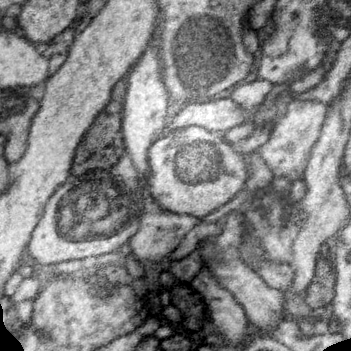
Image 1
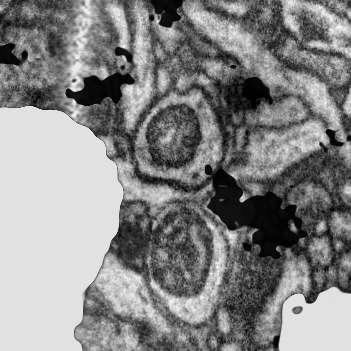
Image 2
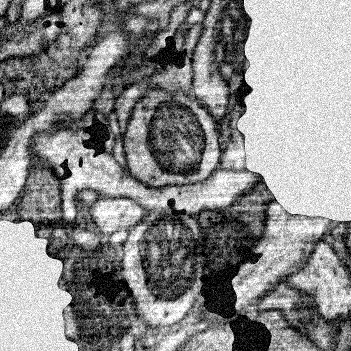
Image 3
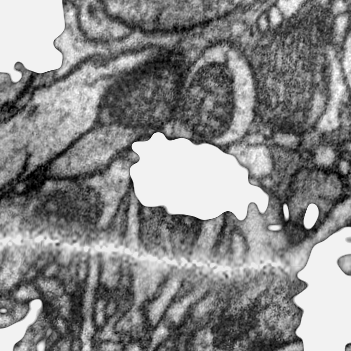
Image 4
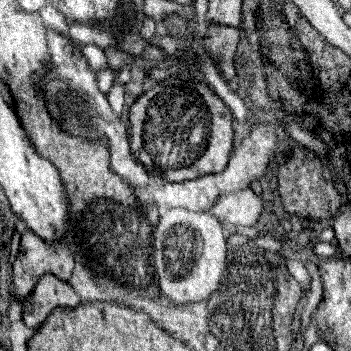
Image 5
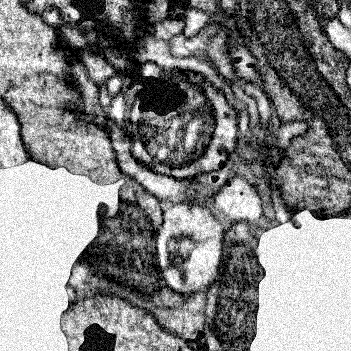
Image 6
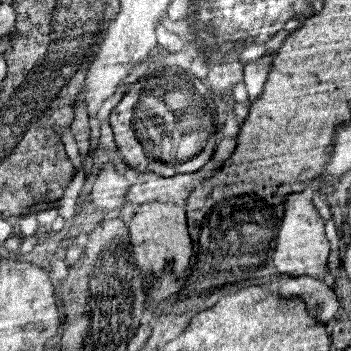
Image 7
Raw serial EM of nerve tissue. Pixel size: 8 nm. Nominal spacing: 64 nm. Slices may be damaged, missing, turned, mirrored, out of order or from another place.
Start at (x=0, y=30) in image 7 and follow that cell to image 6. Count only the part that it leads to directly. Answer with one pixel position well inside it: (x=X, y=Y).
(x=346, y=17)

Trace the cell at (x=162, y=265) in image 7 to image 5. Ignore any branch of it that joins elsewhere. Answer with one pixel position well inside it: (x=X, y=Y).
(x=190, y=250)

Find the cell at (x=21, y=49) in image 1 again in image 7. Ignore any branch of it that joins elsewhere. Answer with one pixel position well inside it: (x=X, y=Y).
(x=302, y=250)

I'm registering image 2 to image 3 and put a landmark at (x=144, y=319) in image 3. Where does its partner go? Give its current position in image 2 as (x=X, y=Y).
(x=206, y=311)

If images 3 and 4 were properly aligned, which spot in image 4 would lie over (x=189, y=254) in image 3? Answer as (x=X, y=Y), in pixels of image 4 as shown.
(x=190, y=97)

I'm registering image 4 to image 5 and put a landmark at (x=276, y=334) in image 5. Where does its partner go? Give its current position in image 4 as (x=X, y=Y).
(x=322, y=52)

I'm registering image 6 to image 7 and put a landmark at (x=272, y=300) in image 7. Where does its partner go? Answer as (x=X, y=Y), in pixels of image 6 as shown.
(x=78, y=300)

